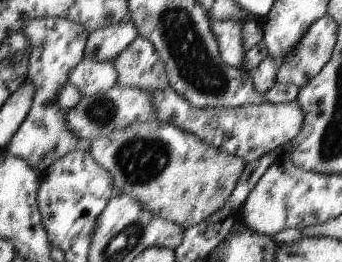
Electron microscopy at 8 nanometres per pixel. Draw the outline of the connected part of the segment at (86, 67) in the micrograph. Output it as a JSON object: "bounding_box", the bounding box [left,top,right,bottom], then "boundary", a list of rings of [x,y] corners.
{"bounding_box":[69,56,117,97],"boundary":[[[84,56],[81,64],[71,73],[69,83],[81,91],[82,97],[94,96],[117,84],[116,68],[113,61],[98,62]]]}

